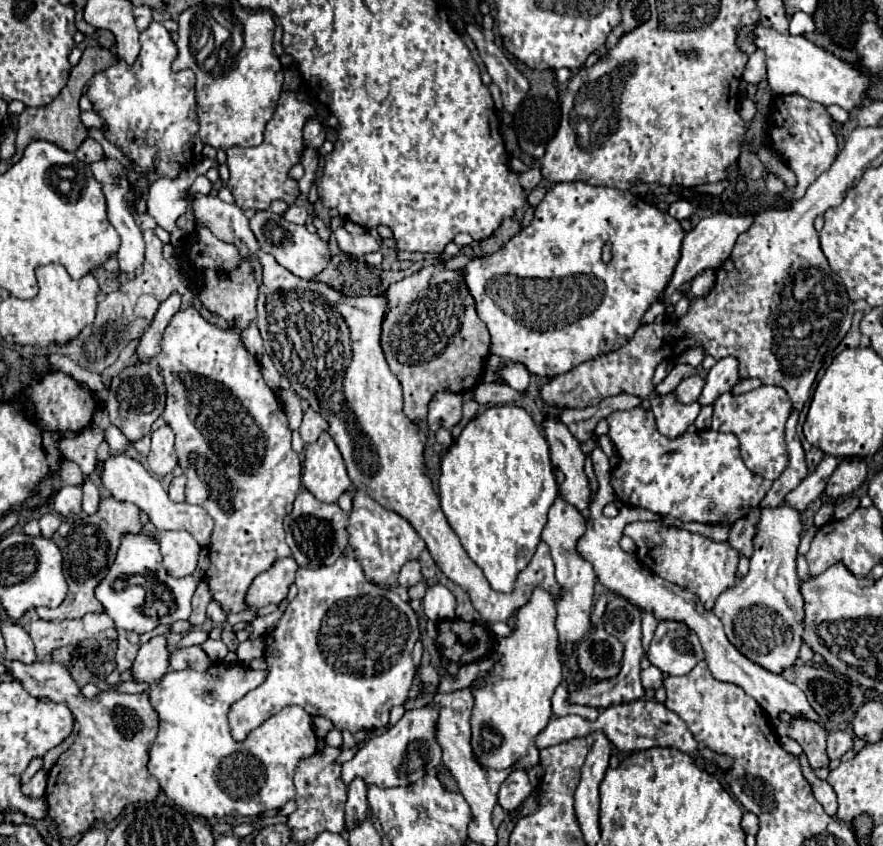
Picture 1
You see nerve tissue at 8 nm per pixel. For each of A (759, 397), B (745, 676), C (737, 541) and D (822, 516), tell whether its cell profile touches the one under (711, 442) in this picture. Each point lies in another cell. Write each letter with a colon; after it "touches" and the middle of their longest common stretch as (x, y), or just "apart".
A: touches (740, 453)
B: touches (642, 508)
C: touches (740, 517)
D: apart

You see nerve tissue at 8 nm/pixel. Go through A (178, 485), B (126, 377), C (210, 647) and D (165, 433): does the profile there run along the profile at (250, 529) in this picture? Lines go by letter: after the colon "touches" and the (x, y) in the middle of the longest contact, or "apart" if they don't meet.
A: touches (185, 486)
B: touches (164, 385)
C: apart
D: touches (173, 442)

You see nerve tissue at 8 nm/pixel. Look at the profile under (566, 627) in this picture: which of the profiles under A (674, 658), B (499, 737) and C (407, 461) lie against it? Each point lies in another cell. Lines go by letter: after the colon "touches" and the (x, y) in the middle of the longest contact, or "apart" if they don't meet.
A: apart
B: touches (555, 622)
C: touches (553, 565)

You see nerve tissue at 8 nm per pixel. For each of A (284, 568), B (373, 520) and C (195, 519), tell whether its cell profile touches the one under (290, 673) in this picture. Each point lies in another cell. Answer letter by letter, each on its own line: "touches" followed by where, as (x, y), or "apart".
A: touches (295, 575)
B: touches (364, 575)
C: apart

